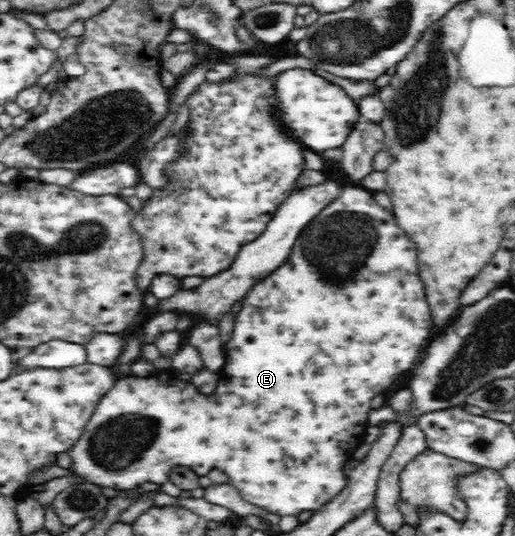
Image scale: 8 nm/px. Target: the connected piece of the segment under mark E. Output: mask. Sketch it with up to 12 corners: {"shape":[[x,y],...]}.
{"shape":[[345,186],[251,283],[211,395],[129,375],[67,449],[121,492],[223,471],[297,517],[433,337]]}

